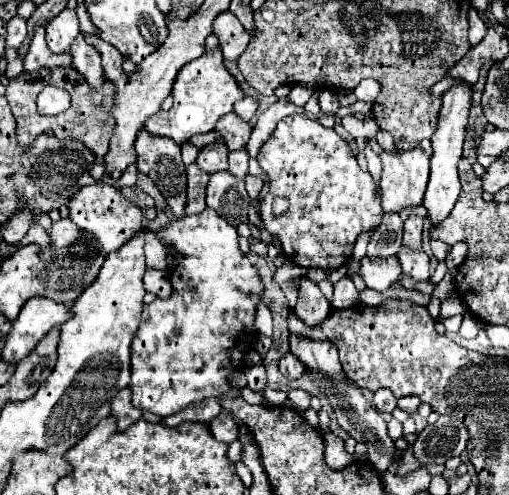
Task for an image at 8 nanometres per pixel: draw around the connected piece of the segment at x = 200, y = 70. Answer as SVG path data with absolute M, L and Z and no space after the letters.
M216 47L212 51L206 51L200 59L184 65L184 69L180 69L180 73L176 75L174 87L172 87L174 105L168 111L160 111L160 113L154 113L152 117L148 117L144 127L154 135L170 137L182 145L186 139L190 139L196 133L214 131L216 121L222 115L230 113L234 103L240 101L242 97L244 97L244 93L242 93L240 85L236 83L234 75L224 65L220 47Z

